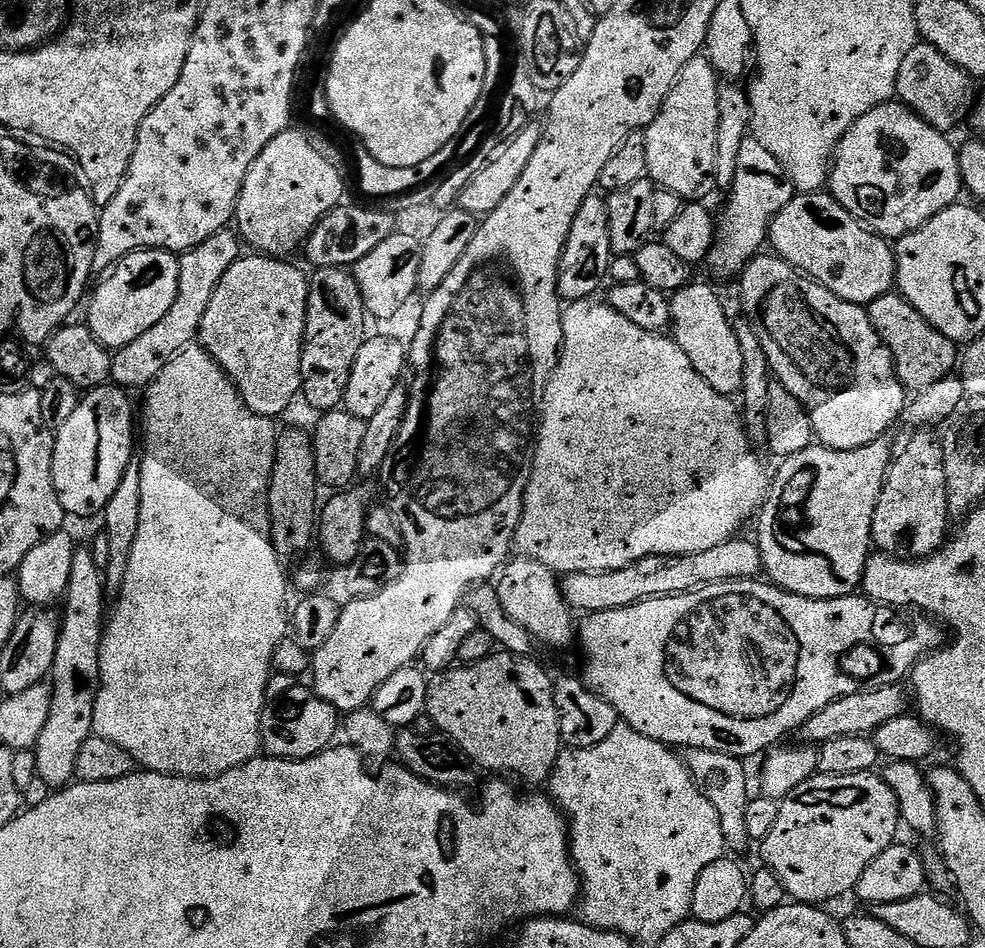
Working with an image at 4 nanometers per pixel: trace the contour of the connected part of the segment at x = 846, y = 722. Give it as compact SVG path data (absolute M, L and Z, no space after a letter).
M881 684L879 688L865 688L863 692L855 692L849 696L830 702L814 718L806 721L801 728L796 729L795 739L804 746L819 746L828 740L837 740L843 736L871 737L882 726L882 722L890 722L890 718L905 715L910 708L910 696L903 692L900 684Z

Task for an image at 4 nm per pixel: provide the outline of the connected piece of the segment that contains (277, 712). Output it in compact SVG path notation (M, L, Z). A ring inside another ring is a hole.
M297 686L282 694L282 698L265 703L260 716L260 746L277 760L305 760L329 747L335 736L337 739L341 724L341 713L333 704L317 696L311 687Z

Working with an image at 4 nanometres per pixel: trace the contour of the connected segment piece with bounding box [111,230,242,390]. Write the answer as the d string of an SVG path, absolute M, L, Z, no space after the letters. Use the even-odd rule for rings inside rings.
M225 230L210 234L206 242L194 246L179 257L178 298L174 306L170 306L170 311L162 318L162 322L150 326L150 330L146 330L146 334L139 338L134 338L130 346L122 346L112 352L111 383L125 390L147 389L154 382L154 378L162 374L166 362L174 359L199 337L206 306L210 306L210 298L214 298L218 282L222 282L222 274L226 274L233 262L240 259L240 246L242 247L241 237L235 231Z

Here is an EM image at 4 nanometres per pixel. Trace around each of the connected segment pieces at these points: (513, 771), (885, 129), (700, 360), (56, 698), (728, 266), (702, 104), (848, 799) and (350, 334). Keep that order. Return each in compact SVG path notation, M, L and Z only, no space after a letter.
M500 650L495 654L487 656L482 662L469 664L467 666L453 666L439 674L431 677L428 686L428 707L426 714L434 721L437 729L449 740L453 740L462 751L468 755L469 760L477 769L492 772L488 774L507 774L509 777L517 776L520 780L525 780L528 784L543 785L548 777L552 775L552 767L558 758L562 741L560 739L560 727L558 726L558 710L554 706L554 694L552 693L553 677L548 677L548 672L532 656L514 656Z
M902 103L874 106L840 140L827 187L855 220L895 242L961 199L958 148L948 140Z
M689 282L671 297L672 326L670 335L690 358L690 366L718 390L718 394L732 398L742 386L742 346L738 346L733 321L723 312L722 296L708 284Z
M77 547L74 566L70 566L68 591L62 597L64 612L60 621L58 650L54 654L50 673L50 718L46 718L46 726L42 726L42 734L38 734L34 749L36 775L52 790L73 783L78 750L82 750L82 742L93 735L94 702L96 689L100 686L100 643L106 627L105 588L106 580L101 565L94 562L91 547Z
M753 135L747 136L742 142L742 150L738 150L738 166L734 170L734 182L730 191L727 193L728 201L724 204L724 213L718 216L716 226L716 241L712 243L712 249L706 261L706 268L709 268L720 280L728 280L739 277L747 268L748 263L761 255L763 246L770 236L772 219L797 196L796 187L792 184L792 179L786 174L782 162L762 146Z
M695 56L693 60L686 62L654 122L650 122L650 126L643 129L648 176L657 188L665 188L678 194L684 202L704 202L709 199L707 196L711 192L717 191L714 166L718 150L718 90L721 83L721 77L707 56Z
M859 772L849 776L821 776L802 782L780 801L776 825L762 842L763 863L782 882L785 893L793 901L813 906L827 905L827 900L836 900L853 891L866 866L882 854L897 839L896 831L902 828L900 807L894 798L894 790L886 786L883 775Z
M316 268L308 282L306 330L302 346L302 393L320 414L339 409L354 370L354 358L365 342L364 300L355 275L345 268Z

